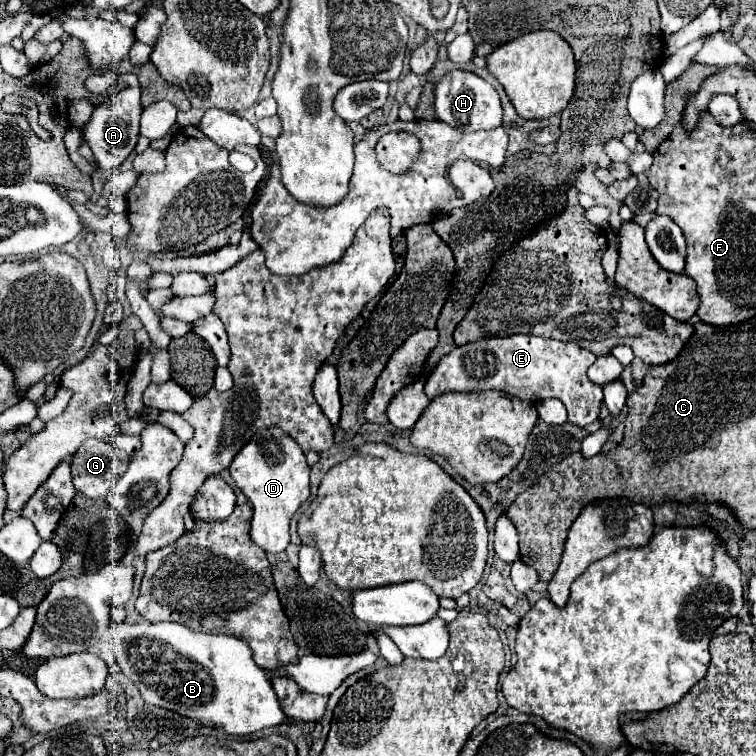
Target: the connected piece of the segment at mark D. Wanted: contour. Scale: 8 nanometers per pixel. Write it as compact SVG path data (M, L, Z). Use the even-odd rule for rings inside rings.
M280 428L260 430L232 460L230 476L252 502L254 518L250 536L268 554L280 554L290 544L290 520L310 496L310 468L300 446Z

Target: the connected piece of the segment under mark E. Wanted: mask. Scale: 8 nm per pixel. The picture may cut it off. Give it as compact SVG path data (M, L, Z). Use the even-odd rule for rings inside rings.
M524 334L506 338L484 338L464 346L456 346L450 354L446 354L426 380L424 392L430 400L444 392L478 390L498 390L528 402L558 398L566 406L568 422L584 428L598 418L602 404L602 388L592 384L586 376L586 368L592 366L594 360L596 356L590 350L574 342L560 342L554 338Z

